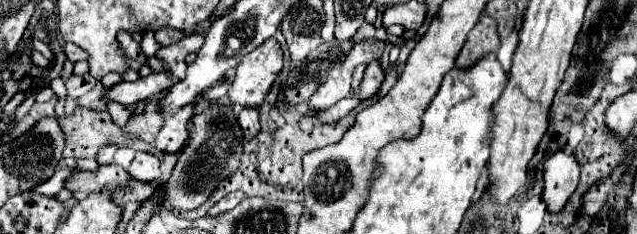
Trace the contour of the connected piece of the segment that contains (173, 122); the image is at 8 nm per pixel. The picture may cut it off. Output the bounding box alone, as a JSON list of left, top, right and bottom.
[154,100,196,152]

